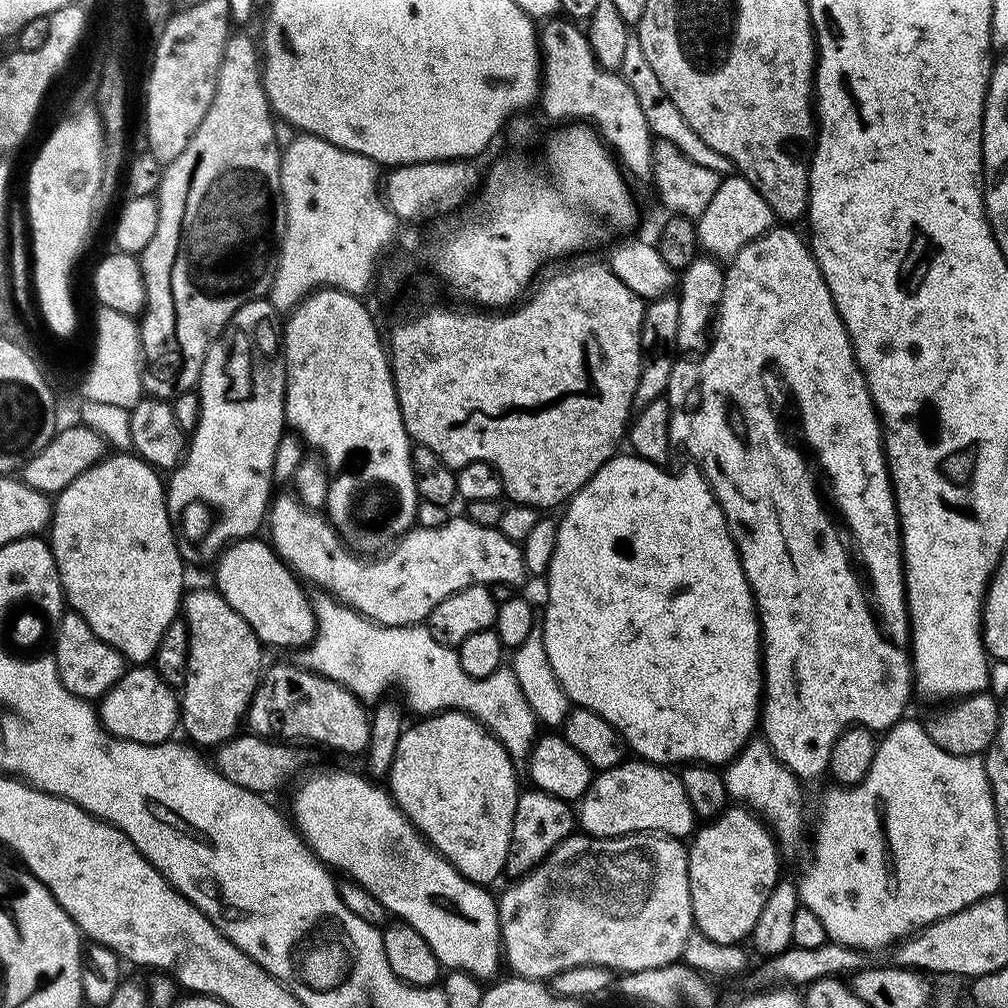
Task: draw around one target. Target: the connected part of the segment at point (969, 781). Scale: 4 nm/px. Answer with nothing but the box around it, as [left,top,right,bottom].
[798,718,1006,950]

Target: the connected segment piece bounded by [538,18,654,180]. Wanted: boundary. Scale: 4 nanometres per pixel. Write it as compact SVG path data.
M552 18L539 29L538 39L542 57L539 107L544 107L544 112L550 119L560 120L556 122L587 122L608 145L629 177L637 176L640 180L648 180L653 175L654 135L648 128L645 115L642 114L637 95L619 71L608 71L600 66L591 50L587 35L581 29L579 32L575 27L579 28L571 19Z

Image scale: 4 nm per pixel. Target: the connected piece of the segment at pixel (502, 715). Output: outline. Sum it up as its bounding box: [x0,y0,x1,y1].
[299,594,538,761]

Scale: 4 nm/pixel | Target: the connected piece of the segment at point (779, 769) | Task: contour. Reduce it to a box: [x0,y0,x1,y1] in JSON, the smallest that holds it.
[723,738,804,845]

